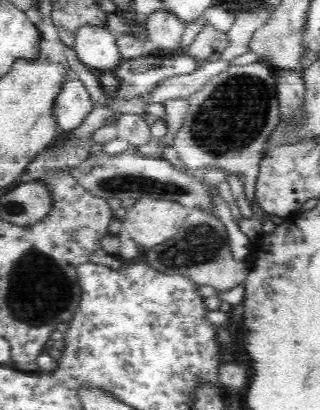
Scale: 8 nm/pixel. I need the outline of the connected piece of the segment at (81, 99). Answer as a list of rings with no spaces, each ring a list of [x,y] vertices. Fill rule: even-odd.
[[[67,78],[55,98],[52,114],[60,131],[75,129],[87,117],[93,103],[81,80]]]

